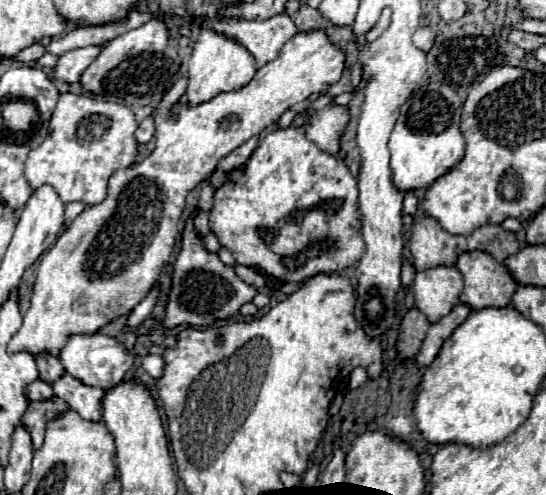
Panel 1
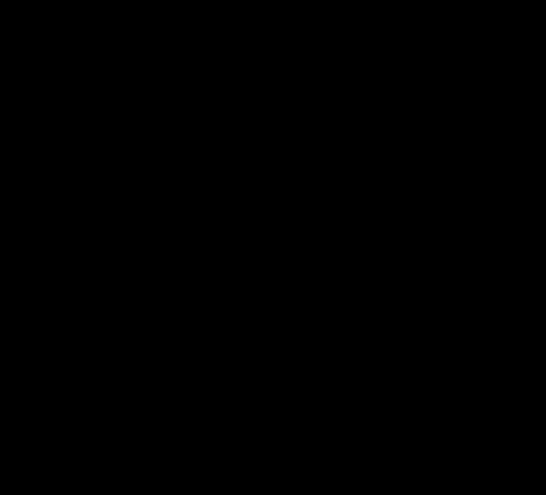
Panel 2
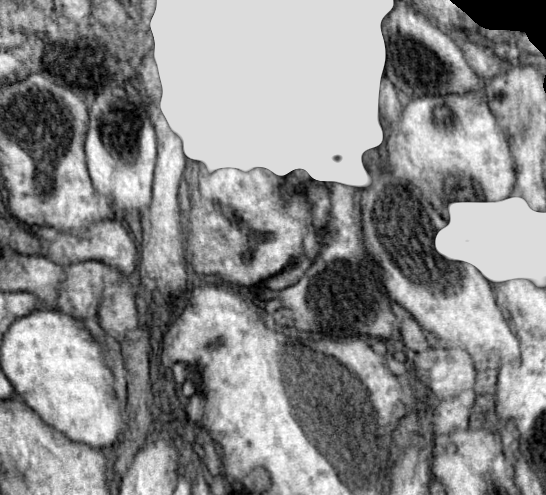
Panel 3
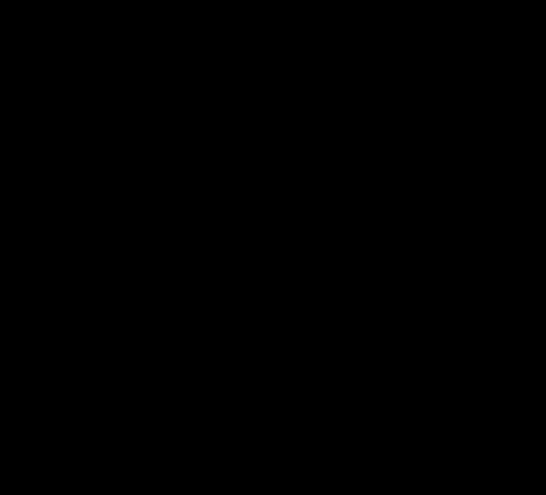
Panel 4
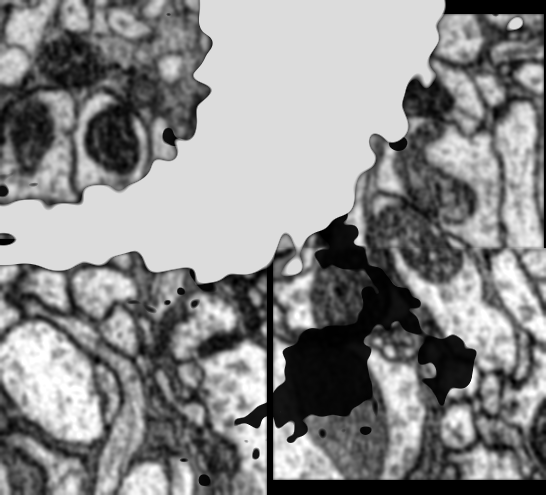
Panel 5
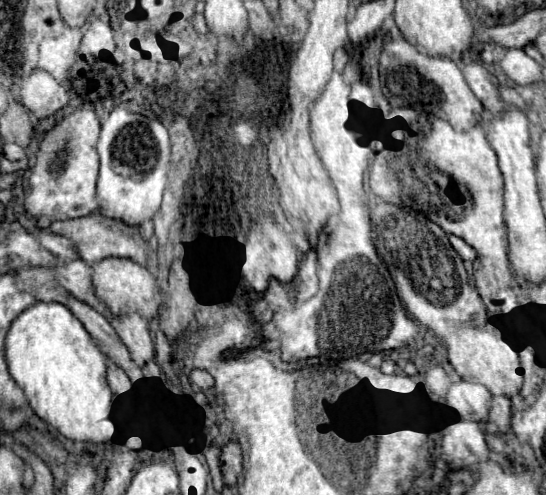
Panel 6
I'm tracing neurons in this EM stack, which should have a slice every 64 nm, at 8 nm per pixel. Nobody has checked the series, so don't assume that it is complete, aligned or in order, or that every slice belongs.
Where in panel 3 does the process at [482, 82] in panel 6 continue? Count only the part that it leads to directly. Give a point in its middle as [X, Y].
[486, 62]

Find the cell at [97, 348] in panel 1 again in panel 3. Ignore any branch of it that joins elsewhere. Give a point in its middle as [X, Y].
[449, 371]

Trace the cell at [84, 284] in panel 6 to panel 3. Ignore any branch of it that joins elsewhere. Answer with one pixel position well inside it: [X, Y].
[31, 274]

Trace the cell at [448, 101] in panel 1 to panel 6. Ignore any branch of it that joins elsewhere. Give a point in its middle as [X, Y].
[135, 169]

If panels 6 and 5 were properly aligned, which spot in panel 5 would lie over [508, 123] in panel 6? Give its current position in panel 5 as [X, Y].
[517, 132]

